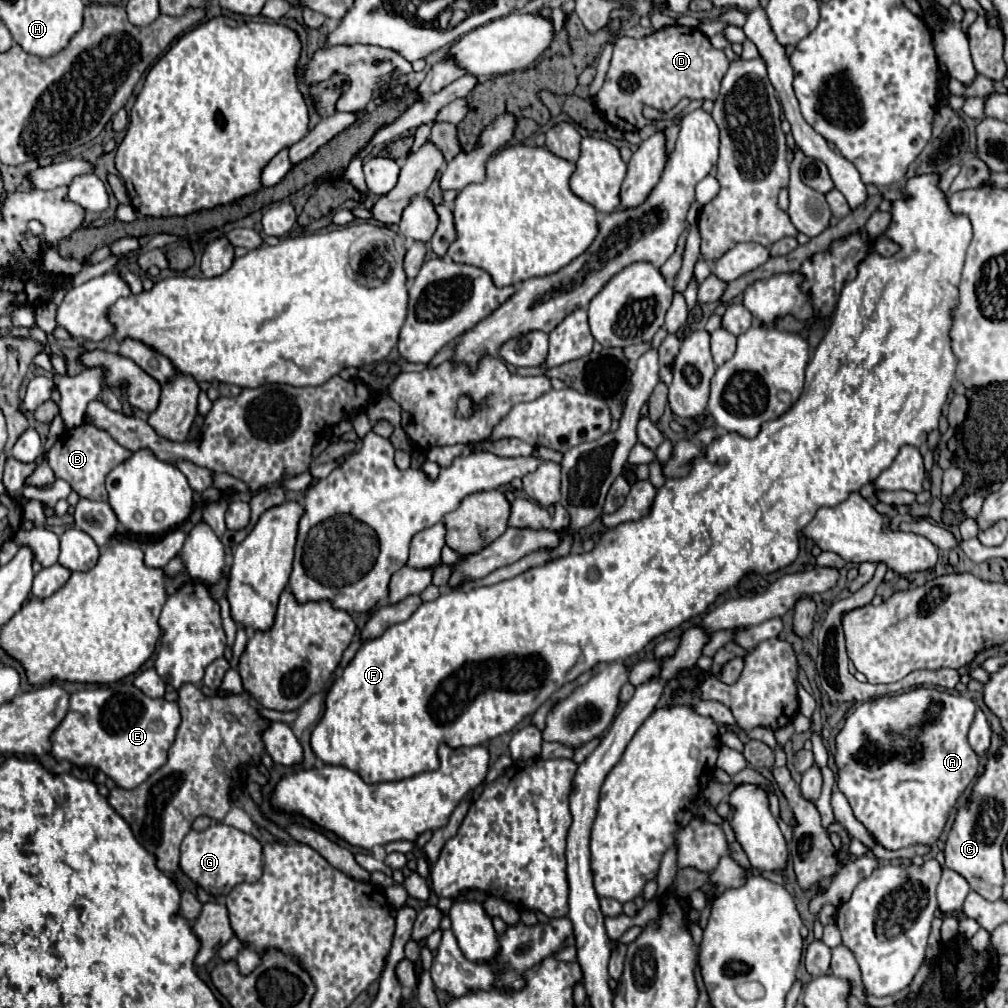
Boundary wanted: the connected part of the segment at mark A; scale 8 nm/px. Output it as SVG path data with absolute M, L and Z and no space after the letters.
M917 687L903 695L885 695L865 701L847 717L843 729L835 737L837 787L847 797L855 819L865 825L877 845L897 851L917 843L937 843L951 809L977 775L979 757L967 743L967 731L975 711L975 703L955 691Z

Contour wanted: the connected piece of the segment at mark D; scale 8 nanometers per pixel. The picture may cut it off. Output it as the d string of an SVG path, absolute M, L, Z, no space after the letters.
M671 25L641 39L623 37L613 45L611 67L601 91L597 93L595 107L607 113L607 119L623 131L641 129L655 123L643 117L641 111L645 105L667 113L683 97L715 101L727 67L729 59L725 53L715 49L709 39L693 27Z

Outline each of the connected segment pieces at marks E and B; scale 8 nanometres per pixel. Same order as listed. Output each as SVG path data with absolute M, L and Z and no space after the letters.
M131 683L75 691L65 721L53 733L51 755L79 767L97 767L123 789L135 789L165 761L177 733L177 703L145 697Z
M83 423L57 437L55 445L49 451L49 465L55 471L55 477L65 479L71 485L71 489L79 493L79 497L85 497L91 501L107 501L105 477L127 457L131 457L131 451L121 447L117 441L113 441L109 433L101 429L93 429L93 425Z

